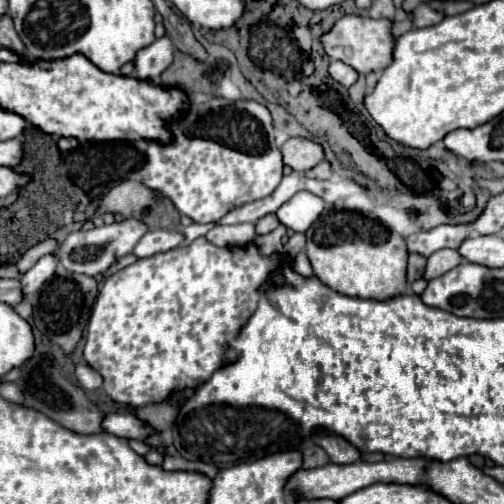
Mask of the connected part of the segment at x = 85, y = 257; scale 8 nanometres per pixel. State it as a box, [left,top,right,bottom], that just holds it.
[58,219,146,275]

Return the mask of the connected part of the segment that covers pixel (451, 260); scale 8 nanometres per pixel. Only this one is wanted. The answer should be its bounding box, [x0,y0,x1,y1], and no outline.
[424,249,462,281]

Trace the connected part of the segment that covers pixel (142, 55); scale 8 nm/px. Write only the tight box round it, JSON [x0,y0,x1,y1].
[134,35,174,79]

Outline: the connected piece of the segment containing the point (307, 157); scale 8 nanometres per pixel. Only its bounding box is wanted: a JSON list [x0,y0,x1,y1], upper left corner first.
[282,137,324,173]

